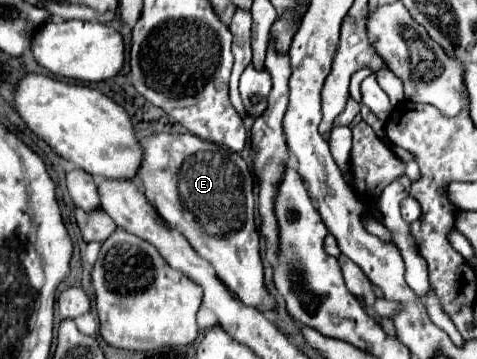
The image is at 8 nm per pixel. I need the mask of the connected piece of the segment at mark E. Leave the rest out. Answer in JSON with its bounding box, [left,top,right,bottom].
[137,134,277,312]

